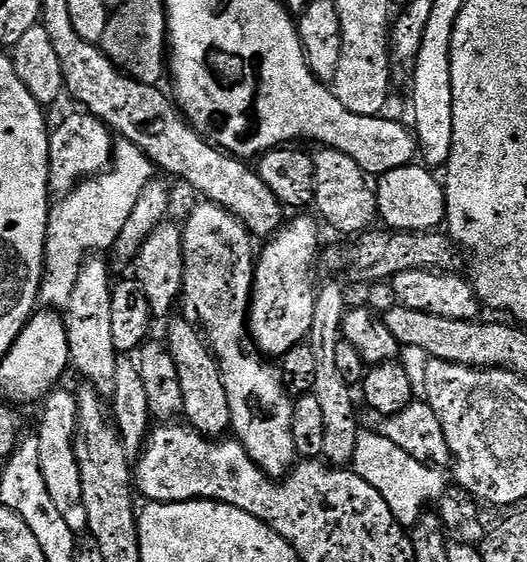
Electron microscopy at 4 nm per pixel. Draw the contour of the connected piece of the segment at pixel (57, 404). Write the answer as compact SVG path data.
M61 389L52 391L47 396L48 405L44 409L44 437L46 439L46 453L40 474L49 490L49 495L56 501L57 507L65 513L65 521L76 535L91 524L91 513L83 497L82 470L79 469L76 446L72 441L78 429L78 401L77 396Z

